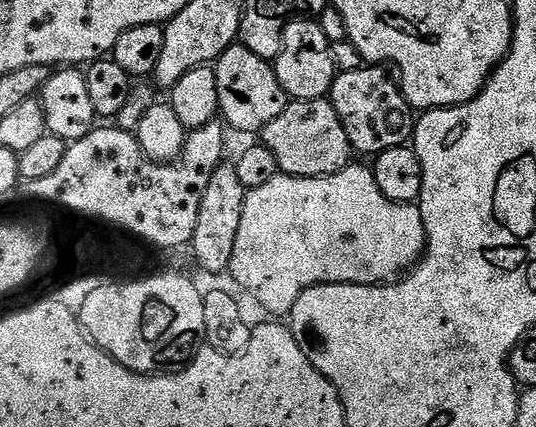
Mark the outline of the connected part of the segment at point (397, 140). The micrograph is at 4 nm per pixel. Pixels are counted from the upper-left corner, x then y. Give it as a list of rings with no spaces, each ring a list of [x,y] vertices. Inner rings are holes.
[[[361,66],[350,68],[347,72],[339,71],[334,77],[328,97],[330,105],[340,114],[340,122],[344,126],[344,134],[348,134],[348,142],[355,153],[363,152],[367,158],[373,158],[379,152],[400,148],[411,143],[416,123],[415,109],[404,98],[401,83],[393,75],[386,73],[382,66]]]

